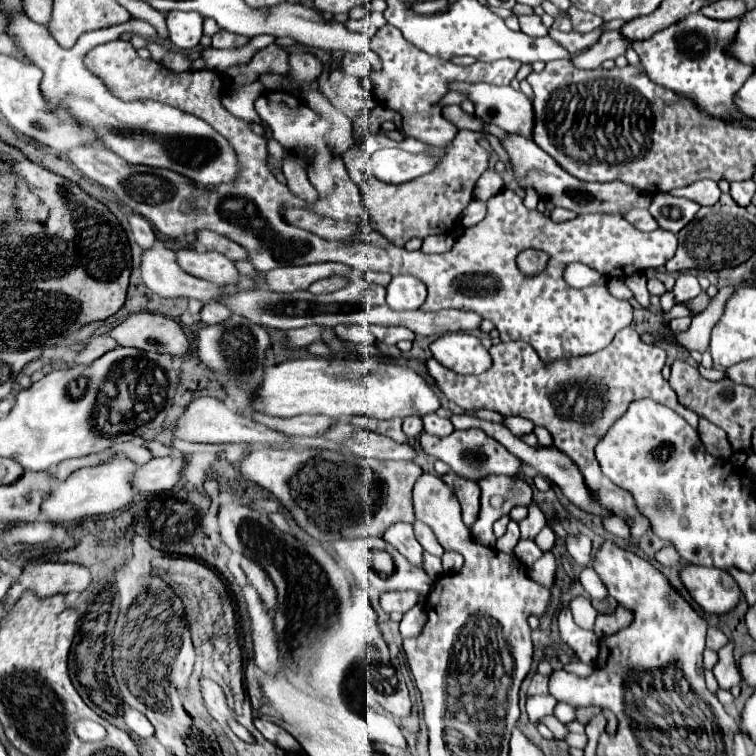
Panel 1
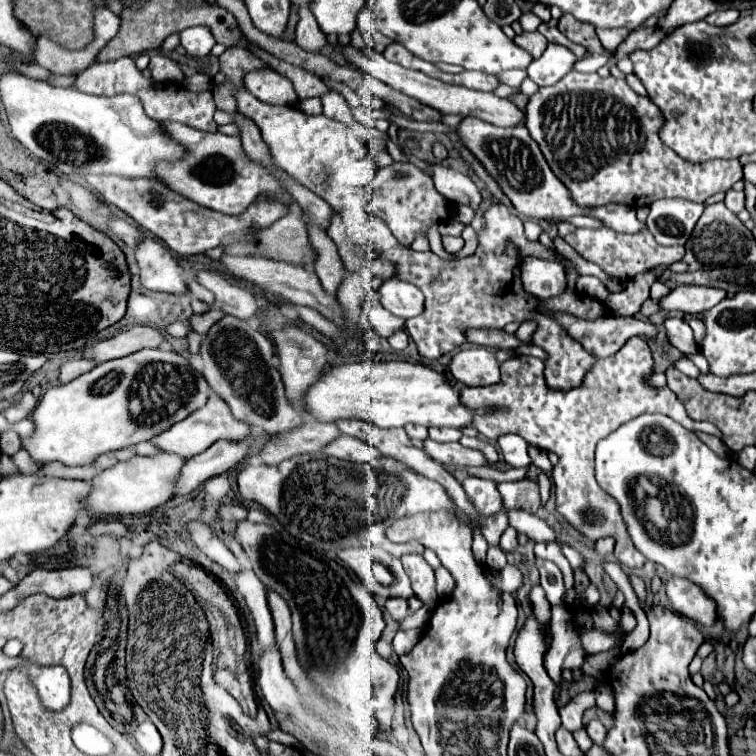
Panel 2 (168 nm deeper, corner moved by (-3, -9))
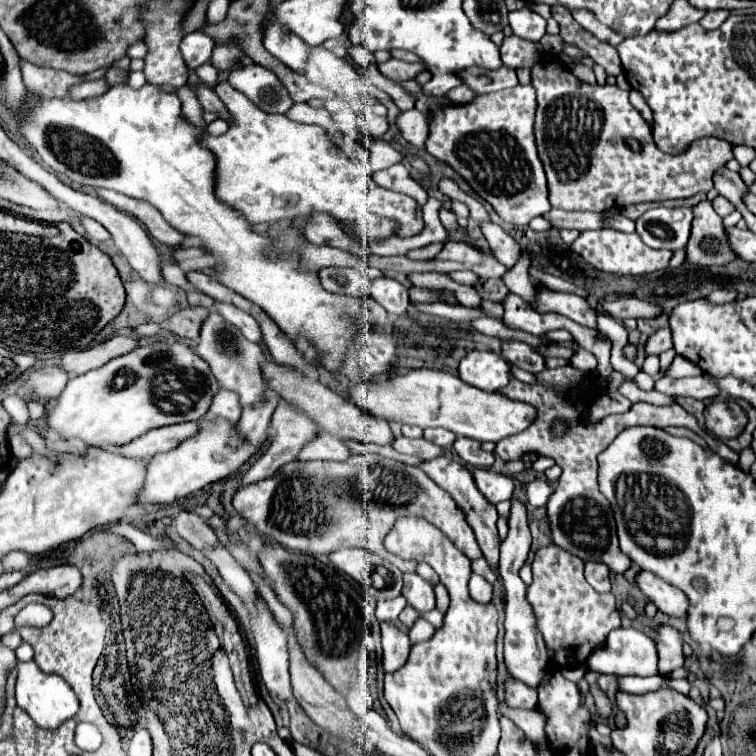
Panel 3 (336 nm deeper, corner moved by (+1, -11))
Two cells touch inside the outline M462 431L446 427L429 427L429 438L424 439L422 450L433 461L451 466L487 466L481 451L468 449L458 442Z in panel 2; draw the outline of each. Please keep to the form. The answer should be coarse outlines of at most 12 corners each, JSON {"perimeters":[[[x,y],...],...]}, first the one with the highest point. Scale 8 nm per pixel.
{"perimeters":[[[429,427],[429,439],[439,443],[458,442],[462,431]],[[424,439],[433,461],[451,466],[487,466],[481,451],[459,442]]]}

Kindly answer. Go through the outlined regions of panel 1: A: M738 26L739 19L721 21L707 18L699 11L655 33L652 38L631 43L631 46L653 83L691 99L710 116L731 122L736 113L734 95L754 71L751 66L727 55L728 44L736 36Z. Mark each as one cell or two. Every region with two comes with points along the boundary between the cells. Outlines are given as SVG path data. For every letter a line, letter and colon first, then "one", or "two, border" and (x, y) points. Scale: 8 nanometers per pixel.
A: one

